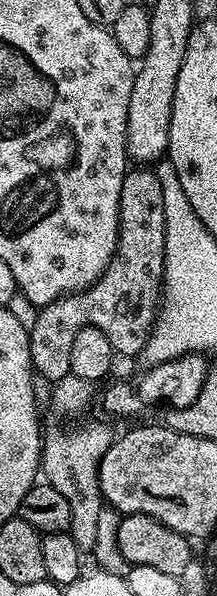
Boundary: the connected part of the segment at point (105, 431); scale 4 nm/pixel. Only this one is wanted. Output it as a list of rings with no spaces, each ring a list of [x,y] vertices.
[[[85,421],[70,429],[53,429],[44,434],[41,447],[41,468],[44,480],[71,506],[69,533],[83,551],[93,549],[95,565],[109,574],[125,577],[129,573],[129,561],[118,550],[118,527],[122,516],[115,509],[103,505],[101,488],[97,482],[97,468],[101,456],[112,447],[115,432],[101,421]]]

